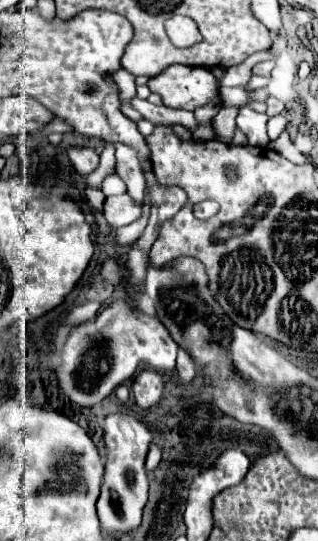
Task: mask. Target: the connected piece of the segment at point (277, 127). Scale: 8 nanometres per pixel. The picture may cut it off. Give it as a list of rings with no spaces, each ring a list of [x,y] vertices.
[[[275,115],[269,119],[267,123],[267,129],[269,129],[269,139],[275,141],[283,131],[285,131],[285,125],[287,125],[287,119],[283,115]]]

